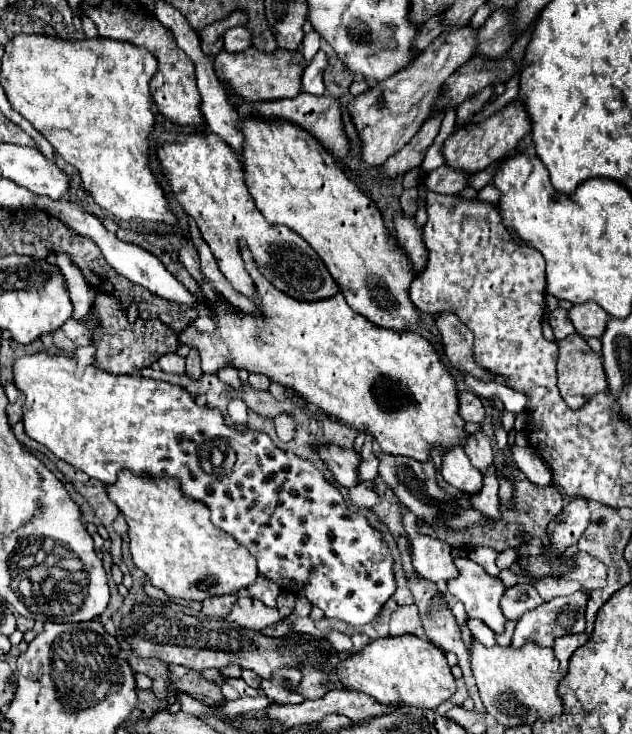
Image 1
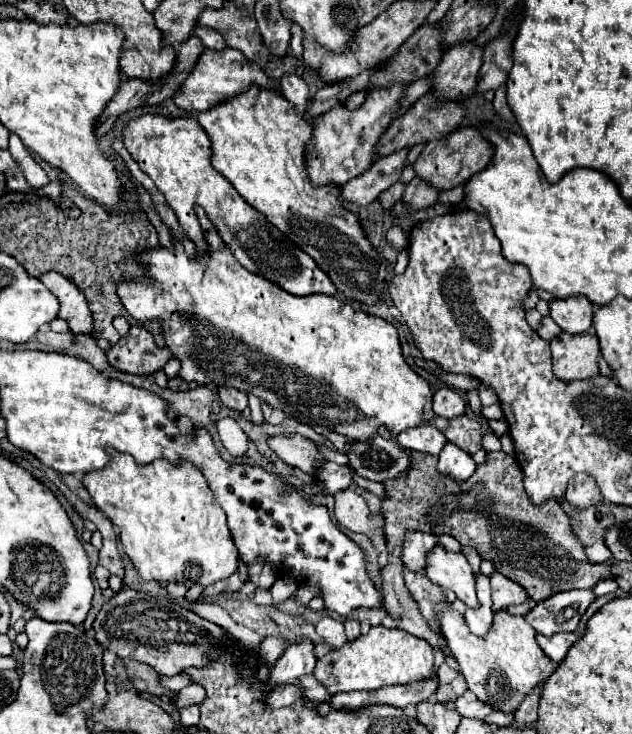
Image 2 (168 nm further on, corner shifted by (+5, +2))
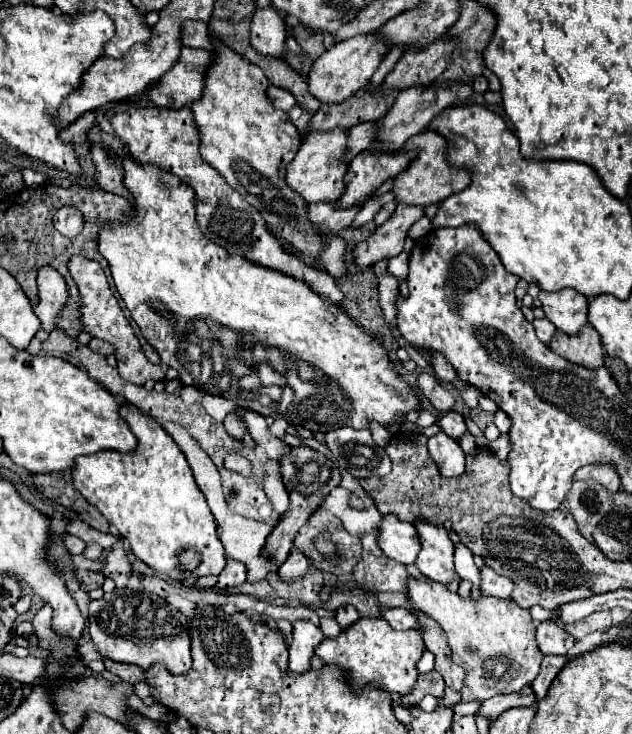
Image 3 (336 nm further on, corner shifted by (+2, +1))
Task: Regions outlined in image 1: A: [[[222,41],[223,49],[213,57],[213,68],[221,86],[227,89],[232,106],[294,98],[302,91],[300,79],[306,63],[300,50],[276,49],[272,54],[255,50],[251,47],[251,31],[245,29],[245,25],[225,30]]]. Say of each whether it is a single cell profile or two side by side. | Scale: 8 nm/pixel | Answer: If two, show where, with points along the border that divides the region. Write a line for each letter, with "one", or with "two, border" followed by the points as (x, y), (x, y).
A: two, border (251, 47), (234, 52), (223, 49)

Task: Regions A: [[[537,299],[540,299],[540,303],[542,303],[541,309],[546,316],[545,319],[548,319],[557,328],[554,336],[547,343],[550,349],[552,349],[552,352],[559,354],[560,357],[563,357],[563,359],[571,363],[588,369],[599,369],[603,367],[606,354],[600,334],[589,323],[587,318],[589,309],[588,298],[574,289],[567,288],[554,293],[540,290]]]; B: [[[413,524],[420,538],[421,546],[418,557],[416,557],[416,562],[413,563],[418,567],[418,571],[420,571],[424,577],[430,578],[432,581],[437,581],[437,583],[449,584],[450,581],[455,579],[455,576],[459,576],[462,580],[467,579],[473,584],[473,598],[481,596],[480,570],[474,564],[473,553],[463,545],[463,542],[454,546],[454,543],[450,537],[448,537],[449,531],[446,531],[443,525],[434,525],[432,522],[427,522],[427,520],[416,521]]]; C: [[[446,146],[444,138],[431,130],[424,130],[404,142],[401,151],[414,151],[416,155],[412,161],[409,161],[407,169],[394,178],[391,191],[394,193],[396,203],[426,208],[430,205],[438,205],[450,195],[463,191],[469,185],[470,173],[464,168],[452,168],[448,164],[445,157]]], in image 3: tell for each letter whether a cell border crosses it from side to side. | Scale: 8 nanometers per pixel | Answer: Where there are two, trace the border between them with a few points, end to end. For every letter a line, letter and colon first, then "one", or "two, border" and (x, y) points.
A: two, border (588, 323), (586, 322), (572, 334), (557, 330)
B: two, border (455, 546), (453, 548), (453, 569), (457, 575)
C: one

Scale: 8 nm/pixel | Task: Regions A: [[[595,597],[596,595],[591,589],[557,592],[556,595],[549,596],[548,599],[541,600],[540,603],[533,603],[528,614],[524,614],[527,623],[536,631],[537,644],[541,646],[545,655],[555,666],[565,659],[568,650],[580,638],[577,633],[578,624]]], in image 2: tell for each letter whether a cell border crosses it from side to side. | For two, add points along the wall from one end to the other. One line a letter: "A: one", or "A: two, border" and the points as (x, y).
A: two, border (576, 631), (560, 631), (548, 636), (536, 633)

